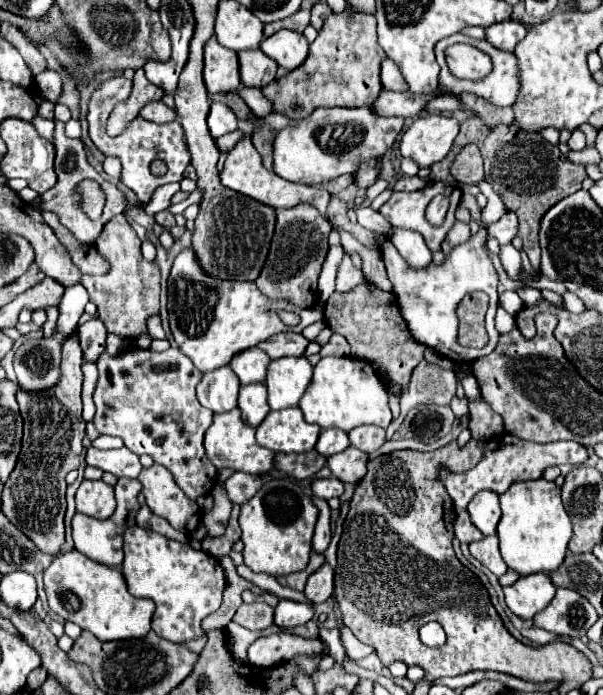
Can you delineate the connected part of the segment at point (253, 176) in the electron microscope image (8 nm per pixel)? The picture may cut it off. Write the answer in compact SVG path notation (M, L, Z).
M250 138L246 140L240 140L226 156L226 162L224 162L224 170L220 172L220 178L222 178L222 184L226 188L232 188L240 194L246 194L266 206L272 206L272 208L294 208L298 204L314 204L322 216L326 216L326 206L330 202L330 192L326 188L314 188L314 186L306 186L306 184L294 184L294 182L286 182L284 178L280 178L278 174L266 170L262 166L262 160L260 160L260 154L252 148L252 142Z

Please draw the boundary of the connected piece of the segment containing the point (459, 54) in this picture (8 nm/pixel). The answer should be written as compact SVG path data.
M454 44L446 50L446 60L450 66L450 72L458 78L478 80L486 74L490 74L490 58L480 52L478 48L472 48L468 44Z

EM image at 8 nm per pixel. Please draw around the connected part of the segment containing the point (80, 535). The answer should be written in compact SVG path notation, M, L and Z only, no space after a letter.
M118 478L118 484L116 484L118 508L116 508L116 512L108 520L102 522L102 520L84 516L84 514L74 514L74 518L72 518L72 538L74 538L76 550L86 554L94 562L100 562L100 564L106 564L106 566L120 566L122 558L124 558L122 536L124 536L126 528L130 528L134 524L134 516L140 510L140 502L138 502L138 494L140 492L142 492L142 484L138 480Z

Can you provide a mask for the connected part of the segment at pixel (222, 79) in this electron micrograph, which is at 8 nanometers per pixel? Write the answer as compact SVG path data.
M214 36L204 46L204 82L210 94L234 92L240 86L236 52L220 46Z

